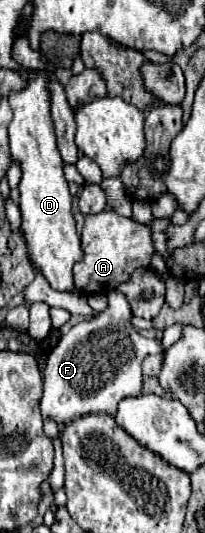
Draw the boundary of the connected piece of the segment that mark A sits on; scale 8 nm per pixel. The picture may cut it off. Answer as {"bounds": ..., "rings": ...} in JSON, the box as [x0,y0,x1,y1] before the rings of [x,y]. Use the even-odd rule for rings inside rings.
{"bounds":[73,209,155,295],"rings":[[[111,209],[85,217],[85,225],[81,231],[81,247],[85,255],[75,265],[73,275],[75,287],[85,295],[113,291],[117,285],[129,279],[131,271],[139,267],[149,267],[151,255],[155,251],[149,225],[141,225],[129,217],[121,217]]]}

